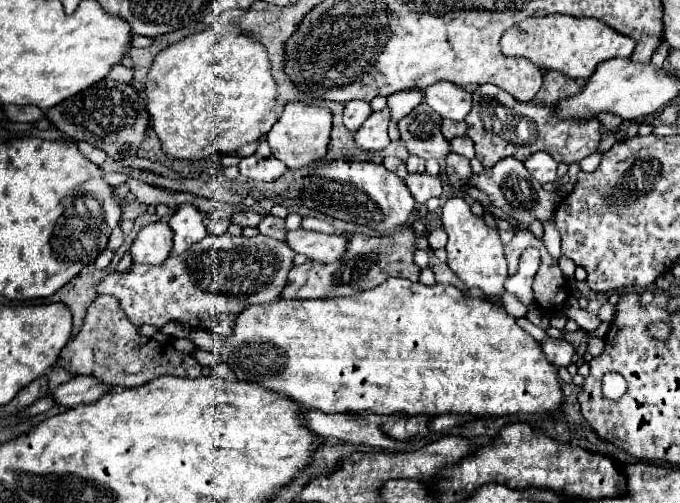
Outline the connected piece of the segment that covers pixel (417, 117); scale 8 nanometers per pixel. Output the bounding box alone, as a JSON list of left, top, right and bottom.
[399,103,451,163]

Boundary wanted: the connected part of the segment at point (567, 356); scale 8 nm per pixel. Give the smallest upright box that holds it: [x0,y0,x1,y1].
[541,337,577,367]

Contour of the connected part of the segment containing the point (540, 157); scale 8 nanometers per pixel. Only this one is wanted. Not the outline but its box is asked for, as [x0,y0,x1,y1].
[525,153,557,183]

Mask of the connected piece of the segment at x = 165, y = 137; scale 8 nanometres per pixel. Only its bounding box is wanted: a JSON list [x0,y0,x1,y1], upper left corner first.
[145,23,275,159]

